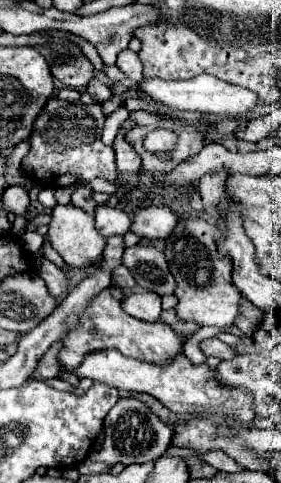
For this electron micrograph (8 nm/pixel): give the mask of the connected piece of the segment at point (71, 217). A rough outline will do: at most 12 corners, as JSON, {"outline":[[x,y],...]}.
{"outline":[[75,205],[53,209],[47,237],[71,267],[103,261],[107,239]]}

